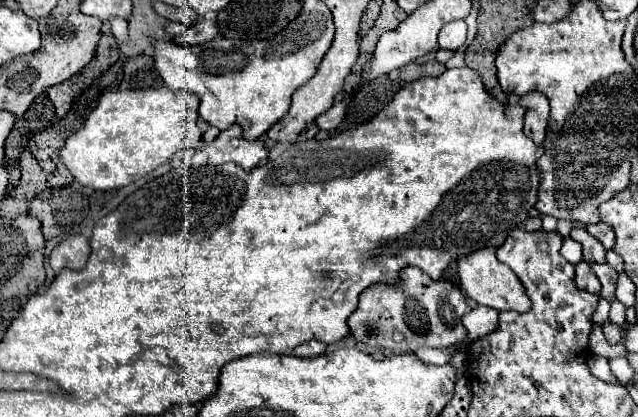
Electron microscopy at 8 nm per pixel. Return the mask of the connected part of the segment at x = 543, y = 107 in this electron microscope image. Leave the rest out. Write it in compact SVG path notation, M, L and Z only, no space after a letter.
M531 91L529 95L523 95L523 99L519 99L519 105L525 105L529 109L525 117L525 135L531 137L537 145L543 145L549 119L549 99L541 95L541 91Z

